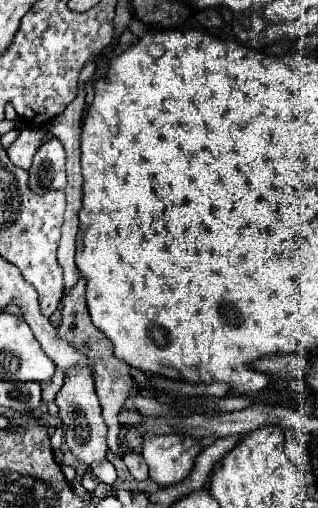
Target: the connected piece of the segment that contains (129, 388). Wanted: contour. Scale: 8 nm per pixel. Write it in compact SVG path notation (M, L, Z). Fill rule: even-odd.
M82 277L76 287L64 295L64 309L62 309L62 323L58 327L58 337L68 341L72 347L76 347L78 351L82 351L84 355L88 355L94 363L94 371L96 371L96 393L98 393L98 399L102 401L102 415L104 415L104 421L108 425L108 447L110 451L116 455L116 457L122 457L124 453L124 447L118 443L118 433L120 433L120 423L118 423L118 413L124 405L126 399L130 399L138 387L130 375L130 365L126 365L124 361L118 361L112 353L112 345L110 341L104 337L104 333L100 333L92 321L90 321L90 313L86 309L86 299L84 299L84 293L86 293L86 279Z

